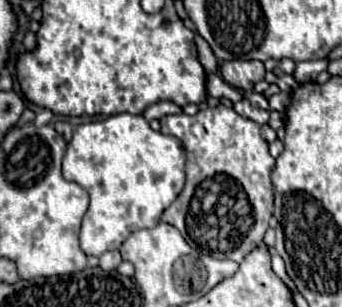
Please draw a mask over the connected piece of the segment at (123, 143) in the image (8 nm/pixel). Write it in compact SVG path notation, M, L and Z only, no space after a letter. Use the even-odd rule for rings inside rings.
M115 114L105 120L77 126L63 158L63 178L77 182L89 194L89 208L83 216L79 240L85 254L101 256L107 250L121 248L131 232L155 228L161 222L163 210L179 196L185 186L185 148L175 136L151 130L143 116Z

